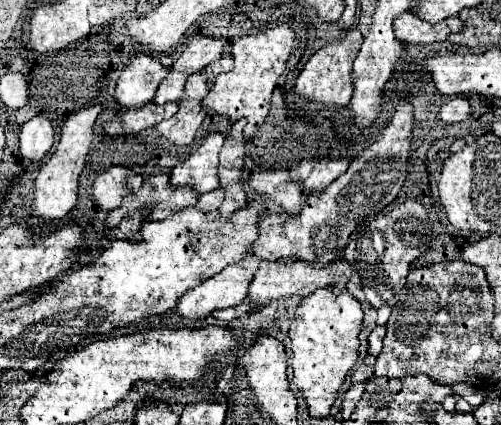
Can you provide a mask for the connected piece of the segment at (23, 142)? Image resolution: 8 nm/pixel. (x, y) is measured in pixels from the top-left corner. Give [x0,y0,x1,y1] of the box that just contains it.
[20,116,54,160]

